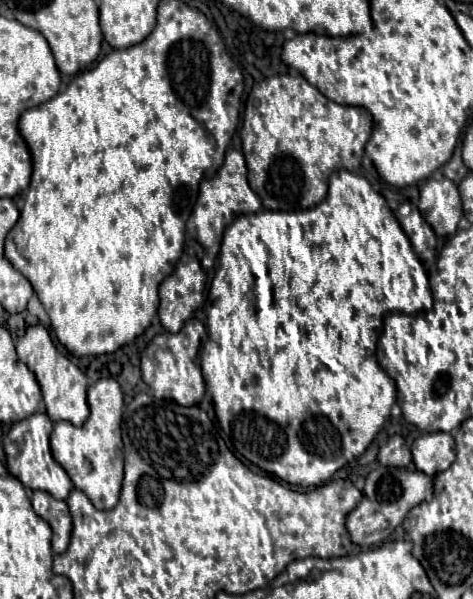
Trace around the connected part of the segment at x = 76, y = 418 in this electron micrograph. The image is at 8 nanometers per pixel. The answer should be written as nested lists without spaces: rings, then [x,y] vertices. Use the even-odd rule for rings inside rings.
[[[33,325],[27,329],[27,333],[17,341],[17,355],[19,359],[35,373],[37,383],[43,391],[45,409],[51,421],[69,421],[75,427],[81,427],[87,421],[89,407],[87,407],[87,377],[79,371],[75,363],[71,363],[65,355],[61,355],[51,337],[49,331],[43,325]]]

